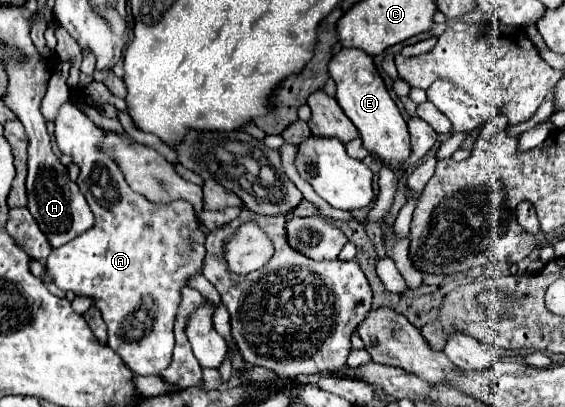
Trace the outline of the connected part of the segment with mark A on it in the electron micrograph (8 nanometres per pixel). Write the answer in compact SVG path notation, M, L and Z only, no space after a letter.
M62 104L54 120L56 144L64 154L70 154L74 164L80 166L80 178L76 180L82 194L86 196L96 224L84 234L70 240L66 246L52 250L46 260L48 272L60 290L84 294L94 298L94 306L102 310L102 318L108 326L108 346L128 364L132 372L162 372L172 360L174 348L174 316L180 302L180 288L186 286L188 278L202 268L204 260L204 234L198 230L194 208L186 200L172 200L168 204L154 204L146 196L134 192L120 166L102 148L104 134L94 126L74 104Z

